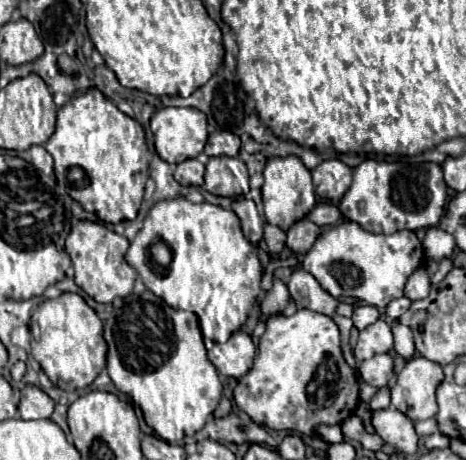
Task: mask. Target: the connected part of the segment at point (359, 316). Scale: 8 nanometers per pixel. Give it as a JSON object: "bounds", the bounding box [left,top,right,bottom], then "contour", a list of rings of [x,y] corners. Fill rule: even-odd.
{"bounds":[352,306,378,330],"contour":[[[358,306],[354,308],[354,314],[352,314],[352,322],[358,330],[364,330],[366,326],[370,326],[372,322],[378,320],[378,310],[374,306]]]}

